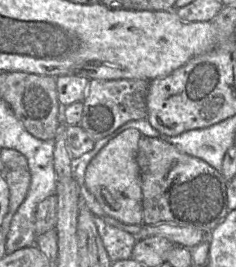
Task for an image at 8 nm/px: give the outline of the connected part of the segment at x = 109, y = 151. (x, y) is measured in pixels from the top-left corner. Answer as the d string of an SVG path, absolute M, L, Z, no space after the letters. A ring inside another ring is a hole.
M129 128L109 141L89 162L85 184L104 212L123 223L143 224L141 175L137 163L138 143L142 134Z

